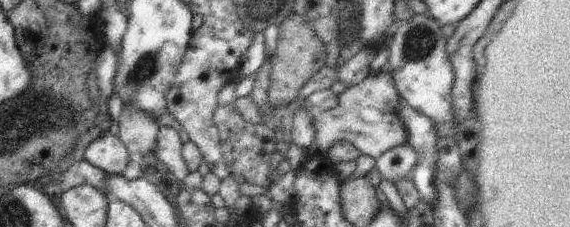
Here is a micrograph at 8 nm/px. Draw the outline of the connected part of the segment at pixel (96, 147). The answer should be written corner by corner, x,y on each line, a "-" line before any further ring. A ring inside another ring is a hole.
105,133
93,140
85,150
84,160
108,175
121,175
132,158
118,135

